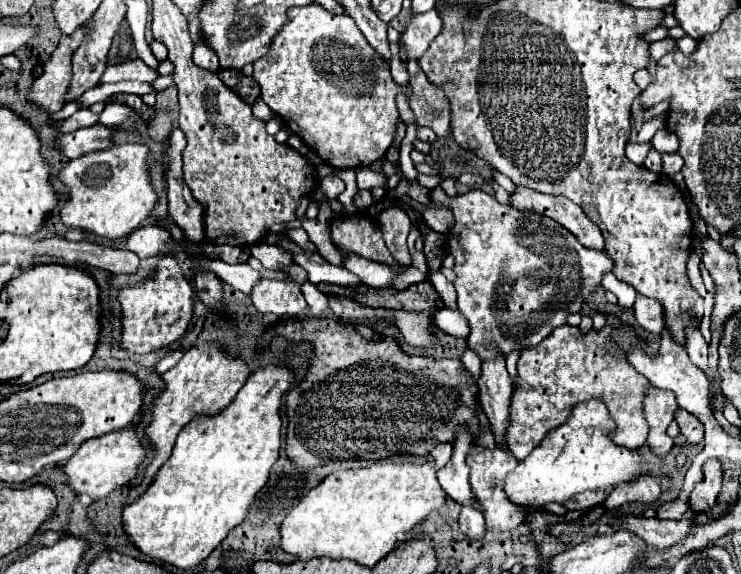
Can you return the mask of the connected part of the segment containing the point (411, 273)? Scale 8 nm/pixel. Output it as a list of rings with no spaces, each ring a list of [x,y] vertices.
[[[407,268],[403,274],[399,274],[399,278],[395,278],[395,282],[393,282],[393,286],[395,288],[399,288],[399,290],[403,290],[403,288],[407,288],[407,286],[411,286],[411,284],[419,284],[419,282],[425,282],[427,280],[427,276],[423,274],[423,272],[419,272],[417,268]]]

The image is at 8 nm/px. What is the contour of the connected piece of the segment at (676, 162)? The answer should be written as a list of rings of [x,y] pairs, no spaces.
[[[673,152],[673,154],[663,154],[663,174],[667,176],[675,176],[683,166],[683,158]]]

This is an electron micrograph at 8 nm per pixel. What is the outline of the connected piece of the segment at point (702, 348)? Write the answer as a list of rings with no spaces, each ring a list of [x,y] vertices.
[[[691,316],[689,320],[691,328],[687,328],[687,344],[685,344],[685,350],[691,358],[691,362],[695,366],[699,366],[701,370],[707,368],[707,342],[699,330],[699,324],[701,320],[695,320],[695,316]]]

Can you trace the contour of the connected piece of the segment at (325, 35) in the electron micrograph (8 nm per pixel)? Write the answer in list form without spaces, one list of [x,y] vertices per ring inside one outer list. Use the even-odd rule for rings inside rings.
[[[311,4],[311,6],[301,6],[301,8],[291,8],[291,12],[287,12],[287,22],[285,26],[281,28],[281,32],[273,38],[273,44],[271,44],[271,50],[267,52],[267,56],[259,58],[253,64],[253,78],[257,80],[257,84],[261,86],[261,98],[265,100],[265,104],[277,112],[283,120],[283,124],[287,128],[291,128],[299,138],[303,138],[303,142],[307,146],[311,146],[327,164],[331,164],[333,168],[357,168],[357,166],[369,166],[377,160],[381,160],[389,146],[393,144],[395,140],[395,134],[397,134],[397,124],[399,124],[399,110],[397,110],[397,104],[395,104],[395,98],[397,94],[401,92],[401,86],[391,78],[391,72],[389,72],[389,62],[383,60],[373,48],[371,44],[367,44],[367,38],[359,32],[355,20],[351,20],[351,16],[343,14],[343,16],[337,16],[337,14],[331,14],[327,12],[323,6],[319,4]]]

